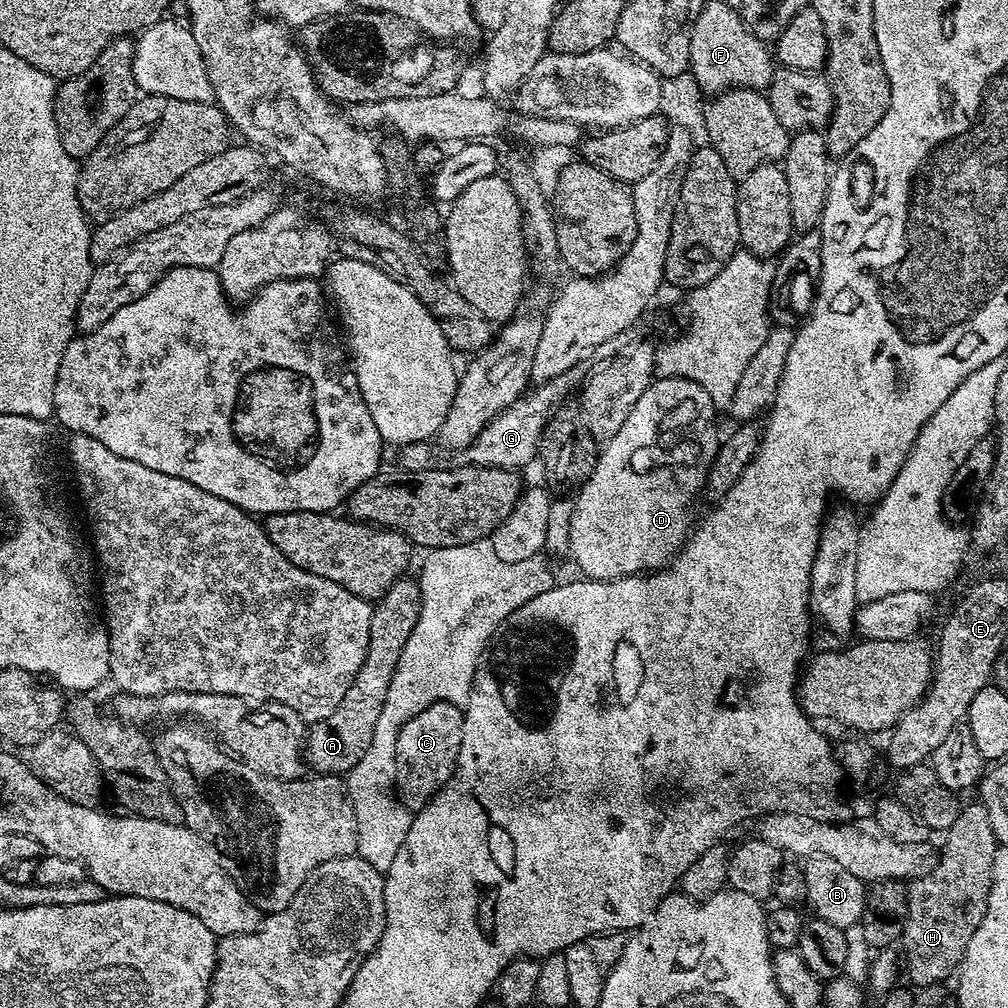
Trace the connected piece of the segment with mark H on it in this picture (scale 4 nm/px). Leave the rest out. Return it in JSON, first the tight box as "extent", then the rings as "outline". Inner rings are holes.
{"extent":[902,802,998,986],"outline":[[[982,802],[975,803],[966,805],[957,816],[955,813],[951,817],[946,828],[948,837],[944,840],[944,849],[939,849],[938,859],[906,888],[908,909],[902,960],[908,963],[908,976],[916,986],[947,981],[947,976],[959,969],[966,946],[970,946],[970,938],[974,938],[974,930],[978,930],[988,909],[998,841],[988,807]]]}

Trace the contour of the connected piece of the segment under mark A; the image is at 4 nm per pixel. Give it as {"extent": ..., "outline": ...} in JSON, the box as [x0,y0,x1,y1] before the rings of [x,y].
{"extent":[305,579,420,775],"outline":[[[408,579],[396,580],[375,601],[368,631],[368,649],[356,677],[329,713],[327,720],[315,721],[307,731],[305,763],[319,775],[345,775],[361,760],[362,754],[373,740],[374,726],[382,712],[390,678],[394,678],[402,646],[406,646],[406,638],[410,638],[420,616],[420,586],[415,579]]]}

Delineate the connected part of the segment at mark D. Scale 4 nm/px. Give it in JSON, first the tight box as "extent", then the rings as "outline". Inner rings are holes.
{"extent":[568,376,718,580],"outline":[[[683,376],[653,379],[642,398],[634,402],[634,410],[630,410],[630,418],[626,418],[622,430],[599,449],[596,467],[589,474],[588,481],[579,485],[577,492],[580,493],[572,500],[570,518],[568,552],[587,579],[617,580],[647,573],[655,565],[652,564],[655,560],[663,561],[683,545],[690,532],[688,519],[692,512],[688,507],[699,494],[718,452],[712,440],[688,439],[711,418],[712,411],[713,402],[698,382],[685,380]]]}

